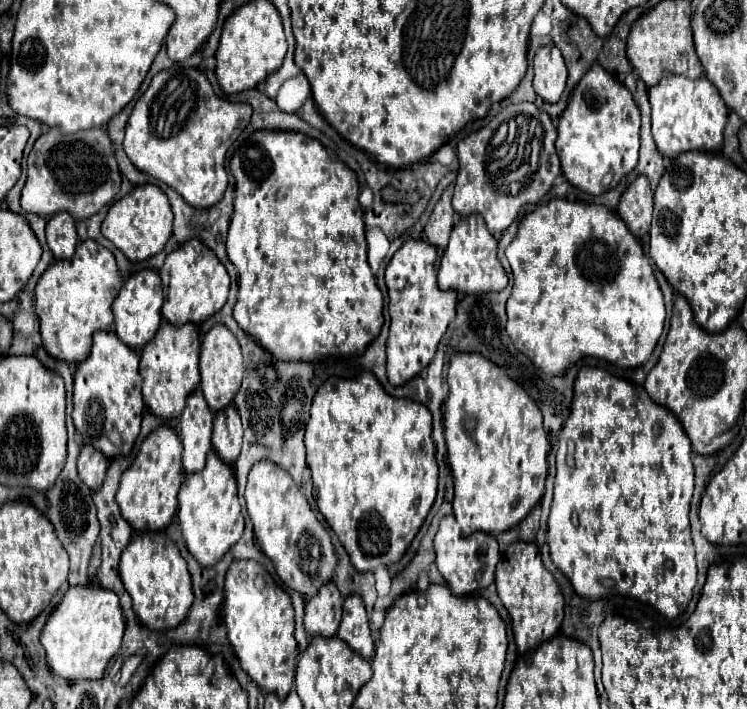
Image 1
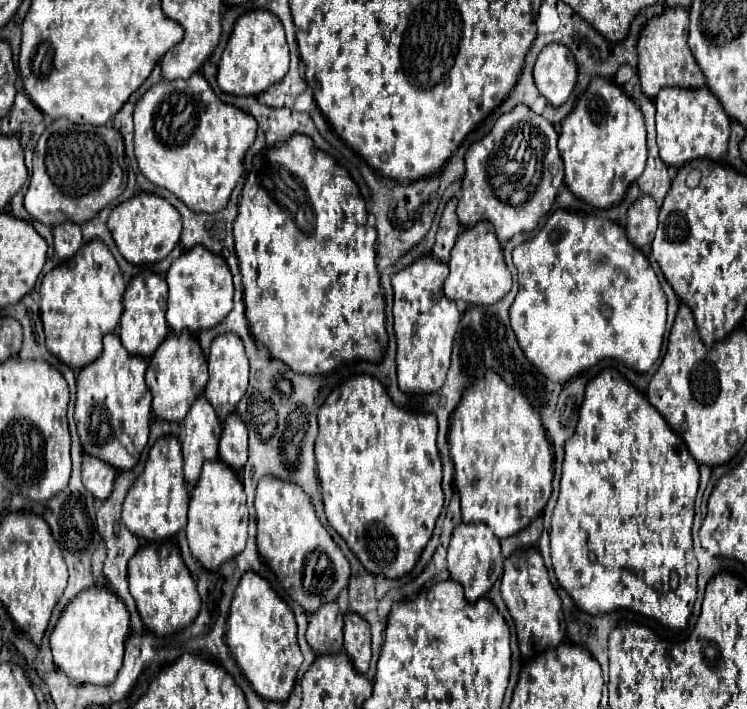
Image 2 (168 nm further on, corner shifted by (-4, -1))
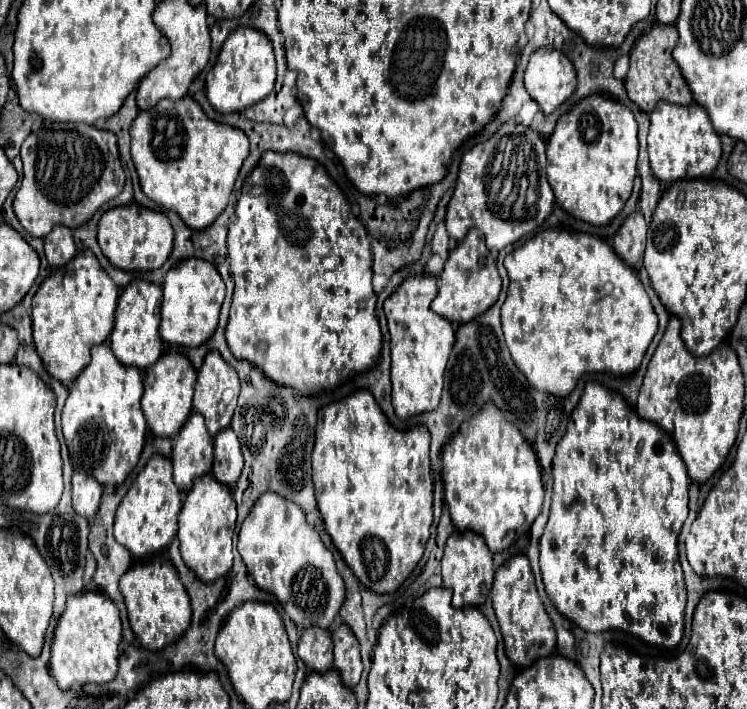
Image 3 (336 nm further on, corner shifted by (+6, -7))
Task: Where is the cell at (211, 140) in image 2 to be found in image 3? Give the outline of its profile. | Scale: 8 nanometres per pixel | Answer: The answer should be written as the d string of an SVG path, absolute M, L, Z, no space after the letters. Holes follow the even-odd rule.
M188 96L178 102L162 100L156 108L138 114L130 128L132 136L132 160L140 176L142 192L156 204L178 212L178 216L188 224L188 228L208 228L216 216L220 216L232 196L234 182L238 178L240 166L248 156L248 138L238 128L218 124L206 118L202 108Z

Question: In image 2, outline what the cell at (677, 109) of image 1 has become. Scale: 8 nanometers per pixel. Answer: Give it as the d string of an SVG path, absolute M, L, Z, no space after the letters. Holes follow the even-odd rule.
M662 88L654 98L656 104L656 132L660 158L668 166L682 166L694 158L718 160L728 150L730 118L726 116L720 100L704 88Z

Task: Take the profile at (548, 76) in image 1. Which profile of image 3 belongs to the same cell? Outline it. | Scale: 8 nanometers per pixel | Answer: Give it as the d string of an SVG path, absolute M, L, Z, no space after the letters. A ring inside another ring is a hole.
M538 48L530 56L524 84L542 112L552 114L576 90L576 70L560 50Z

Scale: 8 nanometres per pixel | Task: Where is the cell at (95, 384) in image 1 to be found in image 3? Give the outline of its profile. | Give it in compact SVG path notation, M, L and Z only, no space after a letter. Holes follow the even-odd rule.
M108 344L94 346L90 354L90 364L70 386L62 432L74 468L88 472L102 486L120 486L138 464L146 440L146 420L140 406L142 376L134 366L122 366Z

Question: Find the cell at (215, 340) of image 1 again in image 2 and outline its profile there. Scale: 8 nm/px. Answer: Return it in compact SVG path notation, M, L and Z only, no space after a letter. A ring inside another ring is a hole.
M228 332L228 334L214 338L210 354L208 354L208 370L210 370L210 380L206 384L204 396L214 406L218 420L224 422L224 418L236 410L240 398L244 396L248 388L248 358L244 354L244 346L238 334Z

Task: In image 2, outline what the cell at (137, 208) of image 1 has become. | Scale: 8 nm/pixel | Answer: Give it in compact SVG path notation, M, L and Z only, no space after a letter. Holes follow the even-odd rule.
M140 192L134 198L118 204L108 218L108 230L120 250L120 254L130 262L130 264L152 264L164 260L170 250L178 244L180 240L180 214L170 206L168 200L156 196L156 194L146 194Z

